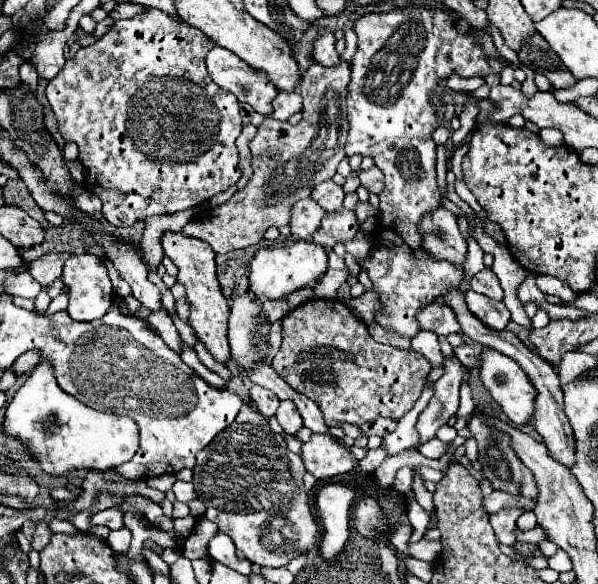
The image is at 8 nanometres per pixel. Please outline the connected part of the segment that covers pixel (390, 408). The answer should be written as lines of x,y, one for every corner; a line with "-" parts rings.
310,299
282,319
282,347
272,359
272,367
292,389
318,403
328,427
340,427
342,423
362,425
376,417
404,417
420,397
426,375
430,373
430,363
414,349
376,343
366,325
336,299

